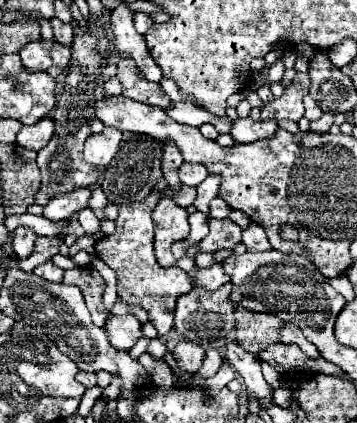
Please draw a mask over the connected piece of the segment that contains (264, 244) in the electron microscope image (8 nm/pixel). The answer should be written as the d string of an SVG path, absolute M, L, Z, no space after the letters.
M249 223L247 229L243 229L243 243L247 245L247 251L257 253L257 251L271 251L271 243L267 239L267 233L261 225Z

